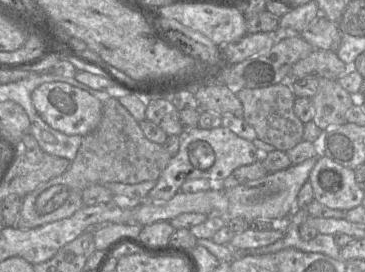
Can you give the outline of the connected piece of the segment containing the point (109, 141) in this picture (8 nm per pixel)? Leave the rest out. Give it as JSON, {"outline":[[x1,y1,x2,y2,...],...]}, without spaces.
{"outline":[[114,96,103,103,98,126,83,136,82,143,70,167,61,175,39,185,23,198,17,227,29,229,72,216,84,206,83,191,92,184,120,182,135,184,157,181,168,165,171,155,162,145,148,140,139,123]]}

